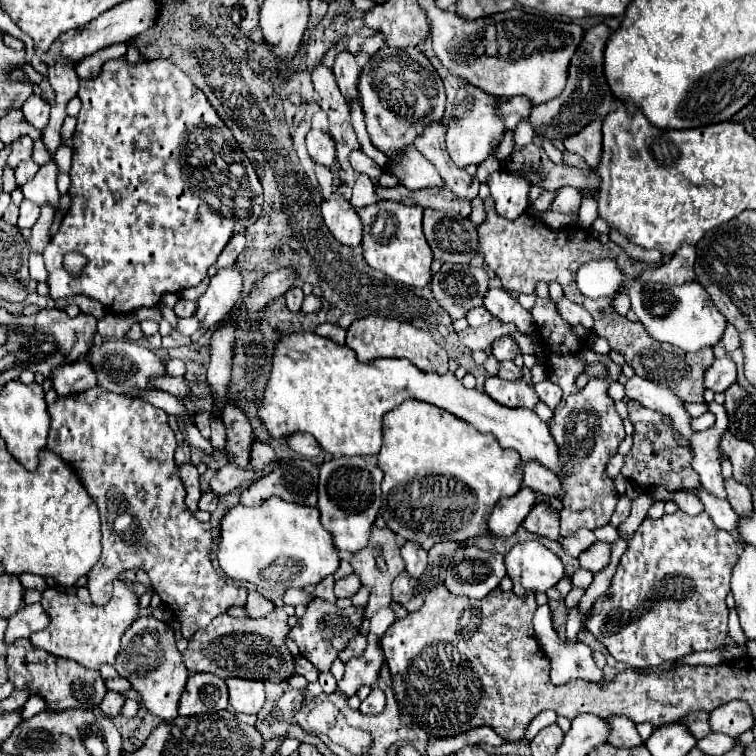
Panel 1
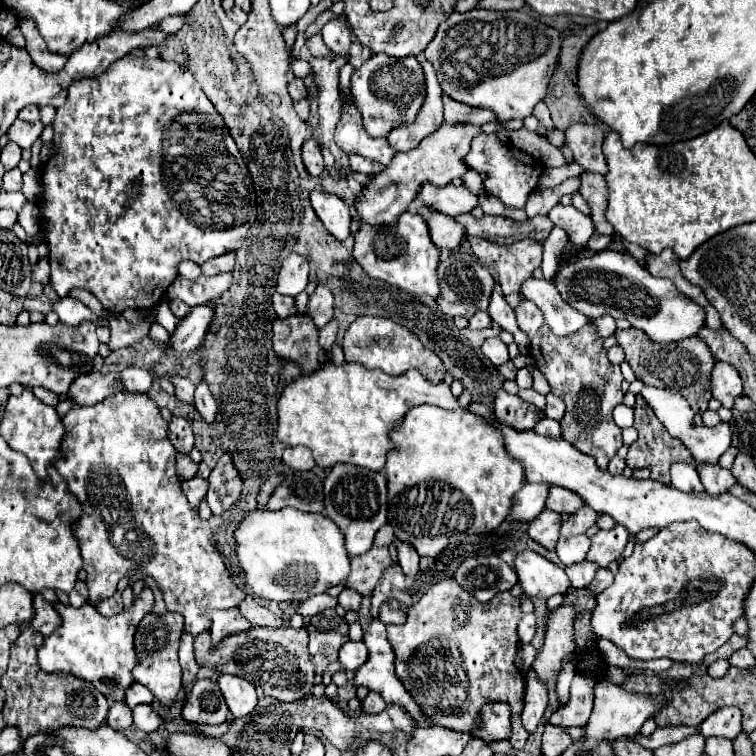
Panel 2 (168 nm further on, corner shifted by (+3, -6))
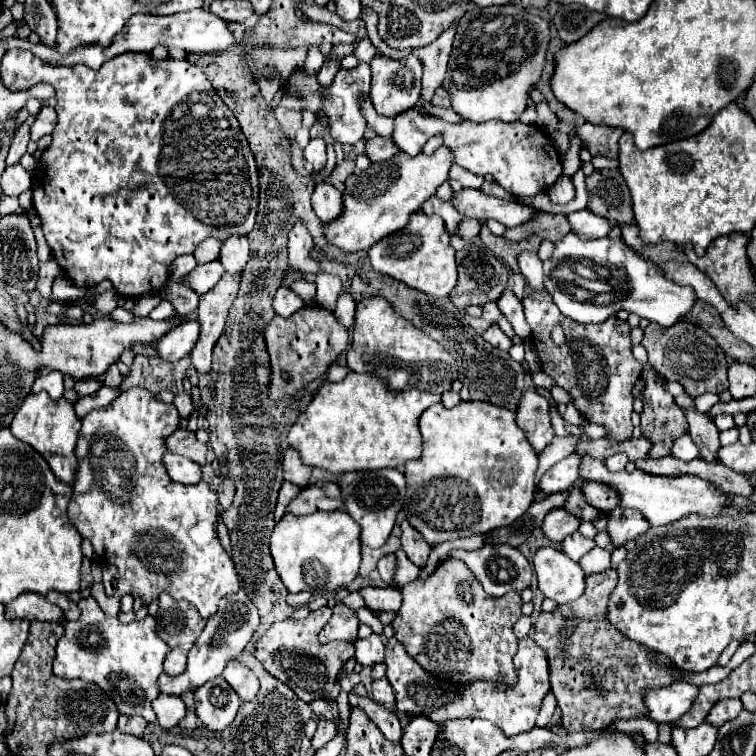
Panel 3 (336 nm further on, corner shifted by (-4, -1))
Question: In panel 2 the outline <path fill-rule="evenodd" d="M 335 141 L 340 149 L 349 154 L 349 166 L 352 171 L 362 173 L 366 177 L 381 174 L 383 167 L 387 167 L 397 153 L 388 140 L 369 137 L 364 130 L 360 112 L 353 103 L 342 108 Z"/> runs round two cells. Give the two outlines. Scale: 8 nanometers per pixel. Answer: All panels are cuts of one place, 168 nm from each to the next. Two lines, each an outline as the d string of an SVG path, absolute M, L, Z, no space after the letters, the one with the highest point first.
M353 103L342 108L335 141L346 154L359 154L369 161L380 163L382 167L387 167L397 153L388 140L369 137L360 112Z
M349 154L349 166L353 172L362 173L366 177L381 174L383 169L380 163L369 161L366 158L360 157L359 154Z

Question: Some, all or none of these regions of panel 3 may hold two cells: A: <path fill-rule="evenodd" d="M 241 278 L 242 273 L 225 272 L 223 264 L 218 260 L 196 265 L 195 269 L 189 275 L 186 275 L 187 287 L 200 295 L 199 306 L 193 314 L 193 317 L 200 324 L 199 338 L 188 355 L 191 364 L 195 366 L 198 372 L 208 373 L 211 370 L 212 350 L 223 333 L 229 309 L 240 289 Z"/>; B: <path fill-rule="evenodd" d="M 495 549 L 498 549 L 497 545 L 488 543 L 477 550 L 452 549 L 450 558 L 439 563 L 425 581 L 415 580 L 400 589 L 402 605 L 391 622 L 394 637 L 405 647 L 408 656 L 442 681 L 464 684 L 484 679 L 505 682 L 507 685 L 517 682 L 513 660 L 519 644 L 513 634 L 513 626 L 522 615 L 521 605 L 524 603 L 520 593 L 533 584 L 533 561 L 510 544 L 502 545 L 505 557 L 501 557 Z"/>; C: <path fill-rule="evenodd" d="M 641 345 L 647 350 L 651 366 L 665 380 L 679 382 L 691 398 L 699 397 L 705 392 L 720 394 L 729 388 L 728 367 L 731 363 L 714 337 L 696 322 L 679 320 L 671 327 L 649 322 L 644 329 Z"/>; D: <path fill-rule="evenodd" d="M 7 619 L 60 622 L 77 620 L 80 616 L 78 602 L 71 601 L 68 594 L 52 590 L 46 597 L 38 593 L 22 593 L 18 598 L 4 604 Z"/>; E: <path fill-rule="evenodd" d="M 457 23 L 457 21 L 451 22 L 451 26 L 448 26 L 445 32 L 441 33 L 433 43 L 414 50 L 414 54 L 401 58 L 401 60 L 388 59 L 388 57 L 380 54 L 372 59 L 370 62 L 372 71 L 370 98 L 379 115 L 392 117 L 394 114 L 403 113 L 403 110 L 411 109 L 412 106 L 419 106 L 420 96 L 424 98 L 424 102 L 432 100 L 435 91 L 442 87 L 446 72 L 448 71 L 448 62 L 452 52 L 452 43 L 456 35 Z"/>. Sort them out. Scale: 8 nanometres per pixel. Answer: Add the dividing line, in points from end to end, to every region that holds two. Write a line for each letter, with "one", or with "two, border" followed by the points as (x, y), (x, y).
A: two, border (224, 271), (217, 282), (200, 296)
B: two, border (450, 558), (460, 559), (479, 584), (492, 596), (500, 596), (510, 591), (519, 593)
C: one
D: two, border (45, 598), (61, 609), (63, 614), (62, 621)
E: two, border (414, 53), (421, 63), (421, 95)

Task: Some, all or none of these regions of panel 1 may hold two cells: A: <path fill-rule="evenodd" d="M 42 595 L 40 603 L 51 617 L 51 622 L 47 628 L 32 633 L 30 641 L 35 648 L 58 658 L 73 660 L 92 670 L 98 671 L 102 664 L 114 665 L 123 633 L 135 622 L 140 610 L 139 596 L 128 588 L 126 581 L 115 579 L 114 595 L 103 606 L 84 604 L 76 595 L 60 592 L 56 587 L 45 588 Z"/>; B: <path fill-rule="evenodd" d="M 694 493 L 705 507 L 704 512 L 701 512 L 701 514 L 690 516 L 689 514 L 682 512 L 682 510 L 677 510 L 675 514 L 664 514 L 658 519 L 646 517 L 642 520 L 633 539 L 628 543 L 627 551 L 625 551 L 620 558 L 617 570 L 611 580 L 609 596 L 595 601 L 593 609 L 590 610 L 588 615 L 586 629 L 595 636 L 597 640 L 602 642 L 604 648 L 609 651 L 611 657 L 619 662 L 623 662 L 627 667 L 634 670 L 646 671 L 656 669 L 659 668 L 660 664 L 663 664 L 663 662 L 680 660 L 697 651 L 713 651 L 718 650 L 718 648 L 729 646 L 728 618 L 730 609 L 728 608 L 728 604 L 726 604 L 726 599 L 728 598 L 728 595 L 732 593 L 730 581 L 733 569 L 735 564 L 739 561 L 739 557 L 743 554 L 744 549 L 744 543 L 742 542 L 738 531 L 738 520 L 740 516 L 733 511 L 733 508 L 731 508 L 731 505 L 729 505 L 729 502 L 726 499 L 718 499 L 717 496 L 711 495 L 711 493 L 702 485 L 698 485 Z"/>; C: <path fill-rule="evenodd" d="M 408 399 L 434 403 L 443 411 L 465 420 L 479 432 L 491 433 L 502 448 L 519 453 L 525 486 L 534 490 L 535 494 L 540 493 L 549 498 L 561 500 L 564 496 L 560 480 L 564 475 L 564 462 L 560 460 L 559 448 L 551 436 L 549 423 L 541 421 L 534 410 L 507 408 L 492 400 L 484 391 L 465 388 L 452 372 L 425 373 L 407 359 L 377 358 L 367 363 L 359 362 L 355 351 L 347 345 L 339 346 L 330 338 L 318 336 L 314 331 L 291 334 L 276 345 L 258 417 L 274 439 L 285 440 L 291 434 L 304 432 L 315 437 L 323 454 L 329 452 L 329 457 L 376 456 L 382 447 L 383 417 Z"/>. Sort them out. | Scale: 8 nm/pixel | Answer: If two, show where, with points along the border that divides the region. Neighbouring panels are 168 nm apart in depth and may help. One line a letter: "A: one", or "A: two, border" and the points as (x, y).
A: one
B: two, border (704, 512), (714, 523), (728, 531), (741, 542)
C: two, border (522, 463), (529, 460), (538, 461), (559, 477)

